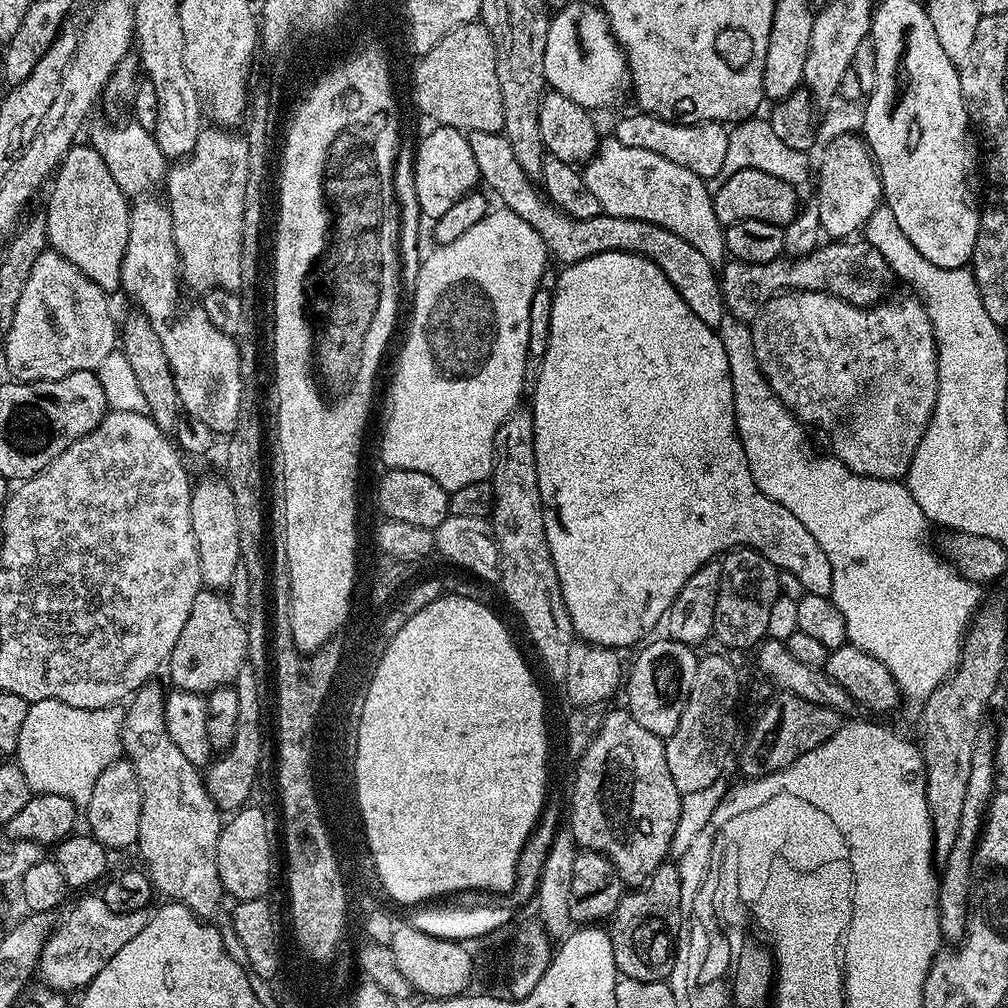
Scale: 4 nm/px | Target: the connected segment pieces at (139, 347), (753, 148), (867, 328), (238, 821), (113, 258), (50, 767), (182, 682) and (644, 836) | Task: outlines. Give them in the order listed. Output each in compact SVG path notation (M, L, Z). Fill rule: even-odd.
M132 310L118 328L118 344L124 353L126 362L130 362L130 370L134 370L134 379L146 397L147 415L166 433L176 427L176 420L182 414L178 390L174 386L174 374L170 370L170 362L166 358L166 350L162 350L162 338L154 330L152 321L139 310Z
M749 118L739 121L728 133L728 145L726 146L726 162L722 162L722 170L714 174L706 183L709 192L715 194L738 170L762 170L762 174L774 174L774 178L782 178L782 182L793 186L801 186L808 180L808 175L813 175L814 164L808 161L808 152L794 150L786 146L774 134L774 129L767 119Z
M789 291L780 293L775 298L768 300L766 306L762 308L750 324L754 354L758 358L758 366L766 378L766 382L774 390L776 397L791 410L793 416L800 419L801 424L805 426L813 424L814 427L829 432L832 435L831 455L841 460L850 471L859 476L869 476L879 480L903 481L910 470L910 462L914 462L914 450L918 450L918 444L922 442L922 438L932 421L936 399L938 398L936 339L934 338L932 323L923 303L919 299L912 299L900 301L889 299L887 302L861 306L839 300L837 296L831 296L827 292Z
M245 806L231 817L232 820L220 829L220 837L216 843L218 858L218 878L222 882L225 893L233 896L233 901L262 900L269 894L268 887L272 884L272 828L268 825L268 816L260 808Z
M77 143L64 155L64 160L51 181L52 193L48 196L48 209L43 213L48 227L48 242L51 251L74 262L74 266L78 266L78 270L82 270L82 274L86 274L86 278L94 281L103 292L115 294L122 288L120 275L126 254L130 200L122 190L118 190L118 182L114 182L110 170L106 170L102 154L98 154L98 150L87 143L84 144Z
M37 700L29 703L26 722L22 722L22 734L18 734L18 746L14 753L15 763L20 765L22 774L26 774L26 782L30 782L33 793L62 794L62 798L70 798L78 806L87 806L90 794L94 794L94 782L98 782L98 774L106 770L115 760L121 759L120 735L124 721L124 708L75 708L63 704L61 700Z
M202 590L194 598L190 618L174 642L174 650L166 665L166 672L176 676L175 687L181 692L198 692L207 694L217 688L235 685L238 670L248 659L248 632L234 618L227 595L216 590Z
M627 710L603 717L600 732L579 757L576 777L572 780L572 805L566 808L566 828L577 845L590 852L602 853L616 867L620 879L628 886L643 886L654 870L669 859L674 830L680 817L682 793L674 786L670 766L666 766L664 740L638 726Z

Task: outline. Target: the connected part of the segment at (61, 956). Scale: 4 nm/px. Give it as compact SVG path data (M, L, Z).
M99 895L78 901L48 933L48 941L40 954L39 975L44 975L56 987L53 989L64 994L68 994L71 988L87 988L98 970L102 970L102 966L106 966L106 962L110 962L110 958L114 958L114 954L118 954L118 950L122 950L130 938L142 934L151 917L152 912L148 908L130 914L118 914L110 910L110 906L106 906Z

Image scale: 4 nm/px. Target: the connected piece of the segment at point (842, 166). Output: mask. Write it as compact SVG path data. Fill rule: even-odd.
M851 134L834 138L829 144L823 145L822 152L820 164L818 160L820 181L816 184L814 195L821 218L821 233L833 241L844 242L855 237L863 229L870 214L881 207L880 172L863 135Z

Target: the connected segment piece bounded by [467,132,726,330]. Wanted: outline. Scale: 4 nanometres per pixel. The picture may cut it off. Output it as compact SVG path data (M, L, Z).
M470 132L467 133L470 150L474 154L474 162L478 162L480 180L483 187L493 197L500 199L499 203L509 208L522 222L530 222L534 230L542 238L548 248L548 255L560 266L577 264L586 258L594 258L594 254L607 252L633 252L635 256L645 256L650 262L662 270L662 274L672 283L674 290L710 326L713 330L719 329L720 323L726 318L724 297L720 295L720 278L717 269L690 242L678 238L670 230L662 226L654 226L654 222L642 222L634 218L618 218L603 214L594 218L570 218L565 212L560 211L545 197L538 187L537 181L526 176L521 166L514 158L513 147L507 138L500 132Z

